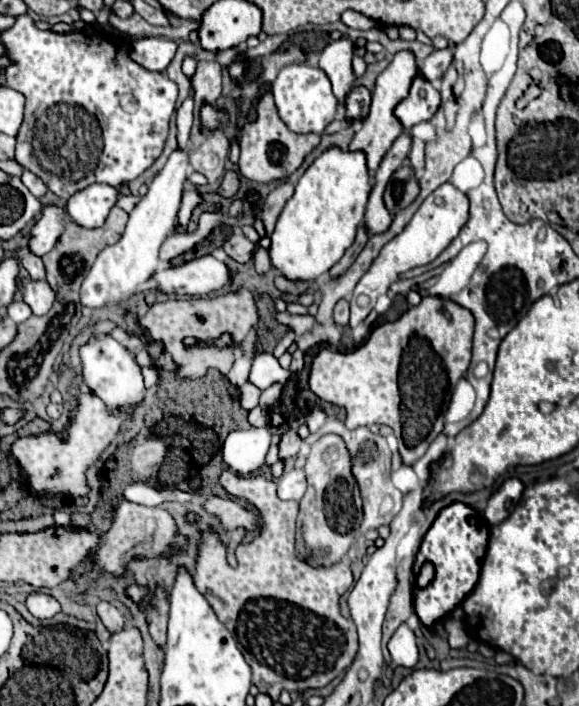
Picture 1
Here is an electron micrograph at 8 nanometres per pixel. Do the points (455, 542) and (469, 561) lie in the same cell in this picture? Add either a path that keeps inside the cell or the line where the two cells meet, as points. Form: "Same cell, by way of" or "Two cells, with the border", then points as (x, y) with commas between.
Same cell, by way of (463, 546)

